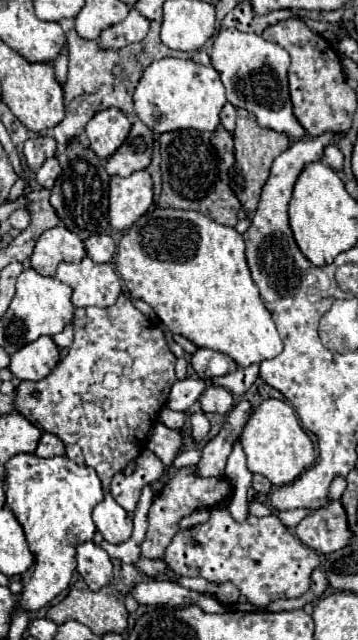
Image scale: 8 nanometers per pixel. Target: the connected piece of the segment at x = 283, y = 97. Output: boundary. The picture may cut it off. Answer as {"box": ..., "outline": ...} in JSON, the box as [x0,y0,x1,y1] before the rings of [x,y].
{"box":[211,29,307,139],"outline":[[[223,29],[217,39],[213,41],[213,49],[211,49],[211,65],[217,69],[223,85],[225,85],[225,93],[227,93],[227,101],[235,107],[247,109],[251,111],[261,127],[285,133],[293,139],[299,139],[303,135],[307,135],[307,131],[301,127],[301,123],[297,121],[297,117],[293,115],[293,105],[289,99],[289,87],[287,87],[287,71],[289,71],[289,53],[279,47],[277,43],[265,41],[263,37],[255,35],[255,33],[243,33],[237,29]]]}

